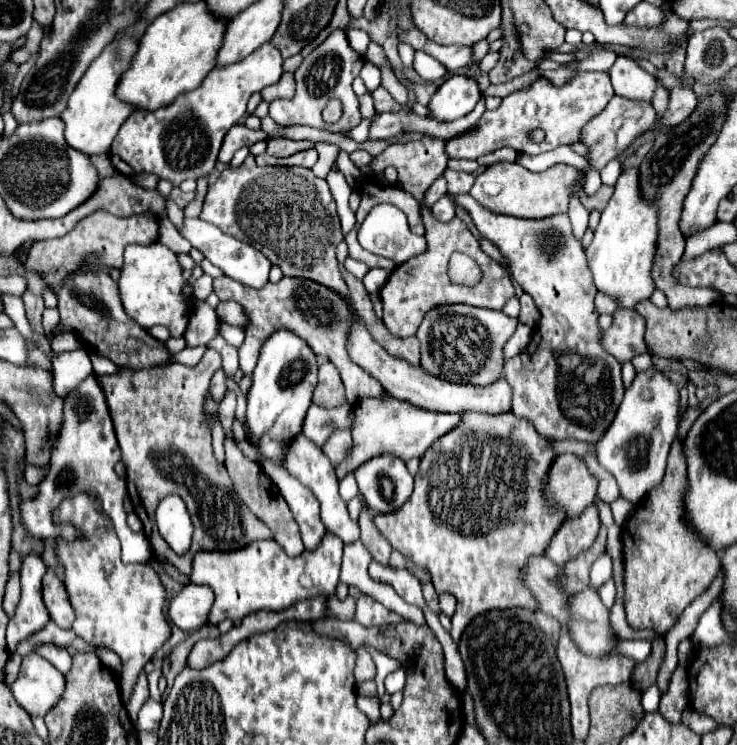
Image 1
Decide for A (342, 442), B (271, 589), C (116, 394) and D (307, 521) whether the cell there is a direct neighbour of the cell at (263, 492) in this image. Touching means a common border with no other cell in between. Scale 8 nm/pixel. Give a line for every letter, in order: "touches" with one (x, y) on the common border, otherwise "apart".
A: apart
B: touches (285, 550)
C: touches (245, 503)
D: touches (286, 502)

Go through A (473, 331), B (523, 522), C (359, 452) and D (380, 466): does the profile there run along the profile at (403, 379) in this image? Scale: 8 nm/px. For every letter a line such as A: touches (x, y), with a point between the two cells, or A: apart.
A: touches (456, 383)
B: touches (485, 414)
C: touches (421, 407)
D: apart

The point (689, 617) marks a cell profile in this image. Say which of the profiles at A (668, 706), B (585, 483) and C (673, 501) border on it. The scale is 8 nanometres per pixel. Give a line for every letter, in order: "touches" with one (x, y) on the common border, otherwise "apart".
A: touches (670, 677)
B: apart
C: touches (690, 603)

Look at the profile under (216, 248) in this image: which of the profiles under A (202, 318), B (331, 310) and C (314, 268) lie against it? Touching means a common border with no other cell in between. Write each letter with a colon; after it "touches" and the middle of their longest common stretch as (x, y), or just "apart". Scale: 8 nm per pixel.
A: apart
B: touches (244, 283)
C: touches (237, 239)

